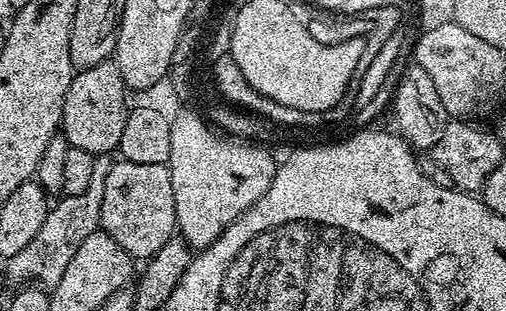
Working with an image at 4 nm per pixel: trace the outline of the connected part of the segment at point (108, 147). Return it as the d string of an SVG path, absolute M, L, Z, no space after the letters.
M107 61L81 68L68 85L68 93L64 97L61 134L66 136L71 147L84 149L84 153L92 153L96 157L117 152L128 114L126 95L128 88L124 77L120 77L117 63Z

